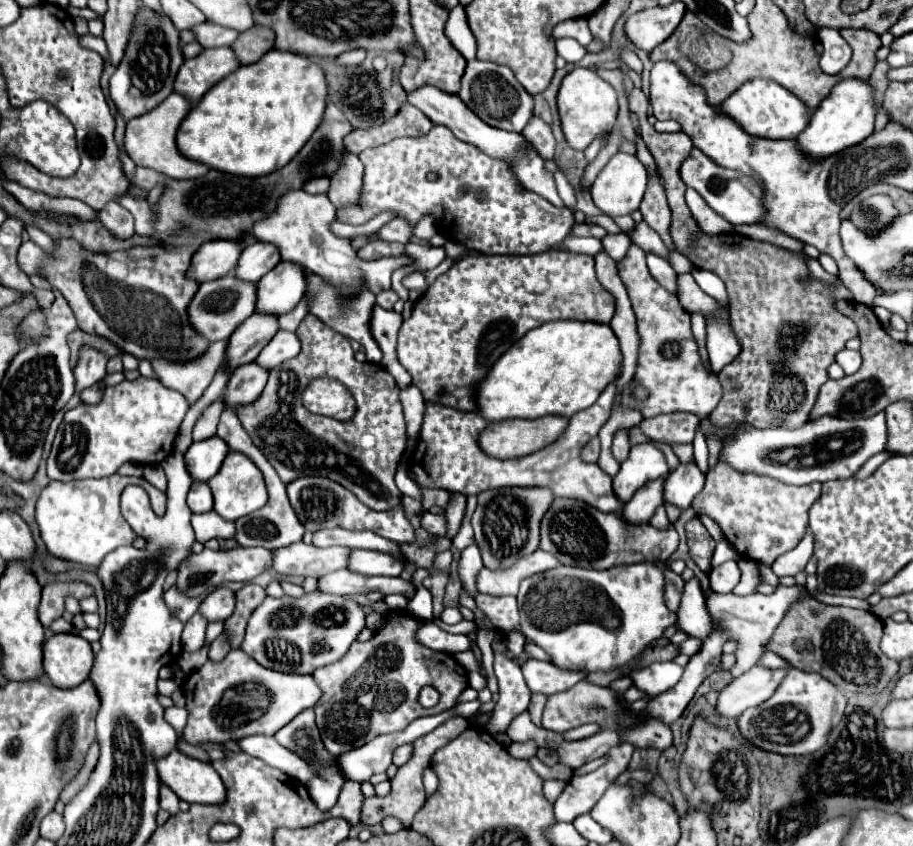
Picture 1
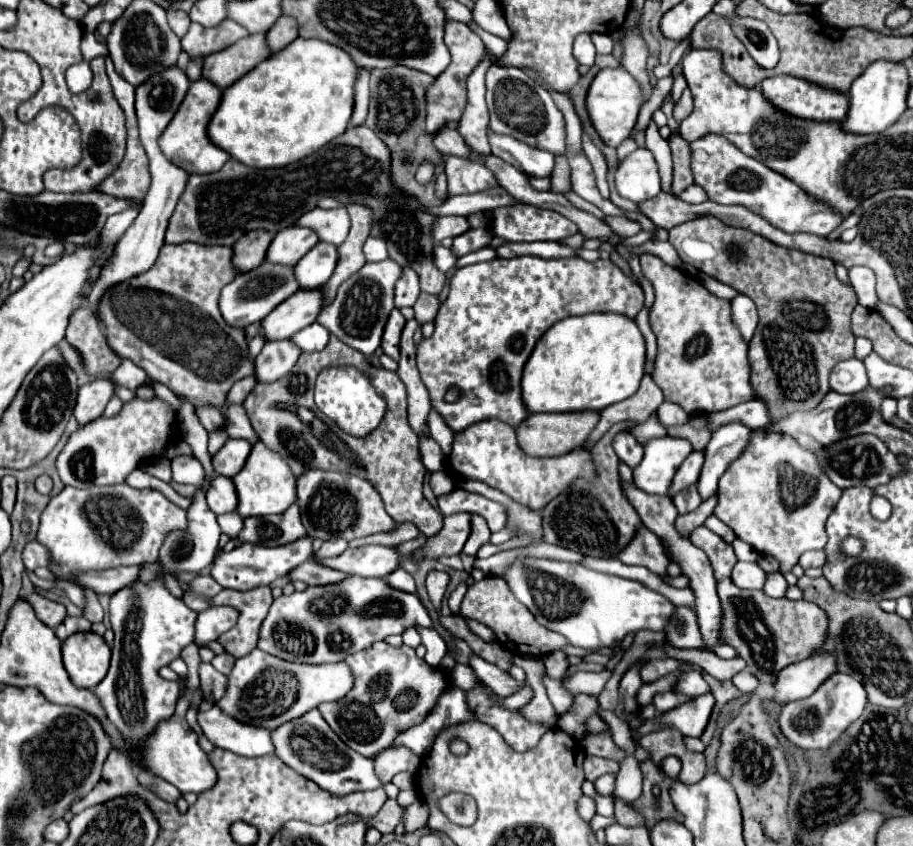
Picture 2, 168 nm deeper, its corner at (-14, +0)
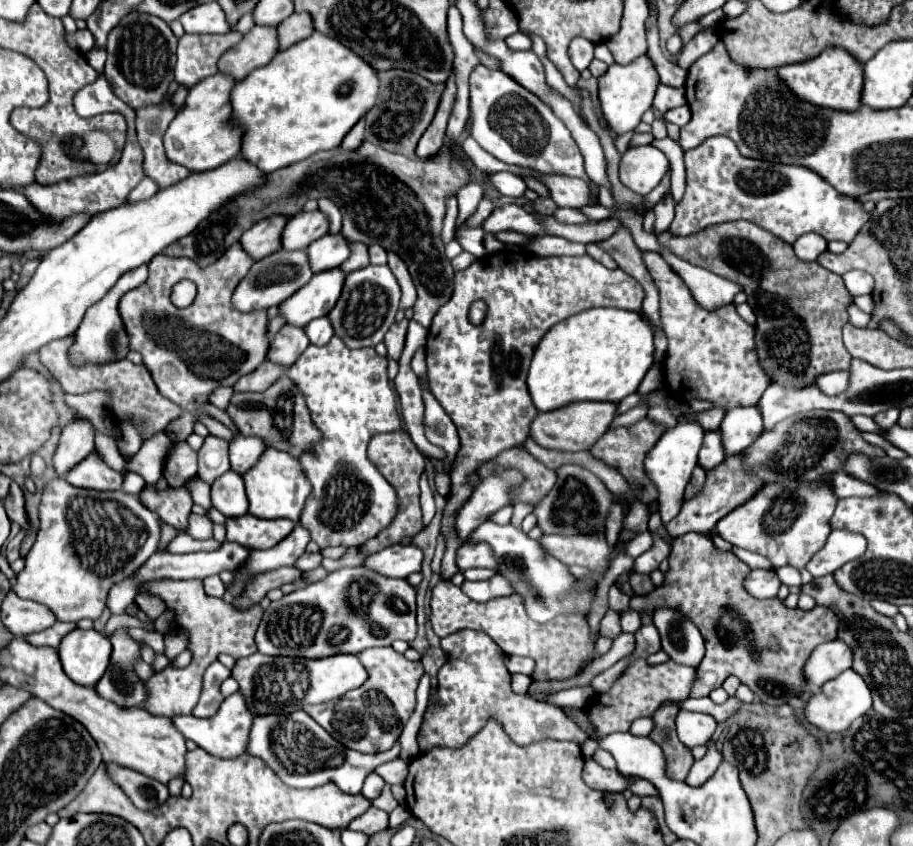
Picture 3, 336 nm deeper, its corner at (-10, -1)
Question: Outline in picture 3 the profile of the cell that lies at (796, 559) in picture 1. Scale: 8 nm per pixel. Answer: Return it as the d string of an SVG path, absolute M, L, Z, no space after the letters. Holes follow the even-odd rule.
M831 530L825 546L809 560L807 570L813 578L833 574L843 564L859 558L865 550L865 538L847 530Z

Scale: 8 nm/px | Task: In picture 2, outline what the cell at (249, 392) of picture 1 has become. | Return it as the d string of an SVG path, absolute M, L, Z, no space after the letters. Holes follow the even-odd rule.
M289 339L269 341L255 357L255 377L259 383L273 383L283 377L299 359L299 349Z

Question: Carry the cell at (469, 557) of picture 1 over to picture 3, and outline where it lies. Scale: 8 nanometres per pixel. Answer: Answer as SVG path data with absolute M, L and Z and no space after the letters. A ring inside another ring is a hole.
M527 502L515 504L515 506L513 506L513 518L511 518L511 524L517 526L517 528L521 528L521 520L523 520L527 514L531 514L533 510L535 510L533 504L527 504Z

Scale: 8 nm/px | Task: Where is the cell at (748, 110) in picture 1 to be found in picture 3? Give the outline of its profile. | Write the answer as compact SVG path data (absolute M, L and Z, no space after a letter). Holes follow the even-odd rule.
M831 46L811 60L781 66L779 76L783 78L783 82L787 82L787 86L791 86L791 90L795 90L795 94L799 94L799 98L807 98L807 102L817 102L817 106L847 112L853 112L861 106L863 64L843 48Z

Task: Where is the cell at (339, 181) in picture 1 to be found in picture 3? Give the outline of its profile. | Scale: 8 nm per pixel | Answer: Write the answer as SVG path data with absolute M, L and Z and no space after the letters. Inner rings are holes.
M351 242L351 256L341 264L341 270L347 272L353 272L353 270L359 270L363 266L369 266L369 254L367 254L367 246L361 244L361 242Z

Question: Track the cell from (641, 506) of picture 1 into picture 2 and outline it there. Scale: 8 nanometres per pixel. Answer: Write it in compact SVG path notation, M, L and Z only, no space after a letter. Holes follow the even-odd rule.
M693 451L683 465L679 467L679 471L673 477L673 483L669 487L669 497L675 497L679 491L687 489L689 485L693 485L699 479L699 469L703 465L703 451Z

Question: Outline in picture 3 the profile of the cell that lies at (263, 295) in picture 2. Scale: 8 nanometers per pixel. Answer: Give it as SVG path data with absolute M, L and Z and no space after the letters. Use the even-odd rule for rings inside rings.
M277 250L261 260L257 260L249 274L243 278L243 282L239 282L235 294L233 294L233 306L237 310L243 312L251 312L251 310L265 310L271 306L281 304L283 300L287 300L289 296L293 296L301 286L305 286L311 280L313 272L309 266L309 256L307 250Z

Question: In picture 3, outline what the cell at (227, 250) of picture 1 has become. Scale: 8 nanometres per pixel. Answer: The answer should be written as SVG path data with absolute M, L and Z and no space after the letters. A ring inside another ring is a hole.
M281 214L259 220L255 226L251 226L247 230L247 234L243 234L243 238L241 238L243 248L257 260L267 254L273 254L275 250L281 248L281 232L283 232L287 220L289 218L281 216Z

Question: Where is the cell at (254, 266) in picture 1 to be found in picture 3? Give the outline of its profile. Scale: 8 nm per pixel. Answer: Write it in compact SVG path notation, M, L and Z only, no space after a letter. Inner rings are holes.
M321 210L301 212L301 214L295 214L285 226L281 246L285 250L301 250L301 248L307 248L313 240L325 236L327 232L329 232L327 214L323 214Z

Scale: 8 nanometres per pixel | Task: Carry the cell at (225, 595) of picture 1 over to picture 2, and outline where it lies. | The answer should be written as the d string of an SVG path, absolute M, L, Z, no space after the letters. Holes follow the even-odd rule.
M217 605L201 611L195 623L195 633L197 633L195 643L203 645L207 641L219 639L219 635L229 631L237 623L237 619L239 619L239 611L229 605Z

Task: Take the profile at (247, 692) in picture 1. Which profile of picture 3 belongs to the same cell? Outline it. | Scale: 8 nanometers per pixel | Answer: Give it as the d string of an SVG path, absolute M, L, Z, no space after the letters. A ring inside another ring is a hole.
M253 654L237 660L231 676L239 682L239 690L253 714L289 714L307 704L321 704L341 698L347 690L359 688L369 676L359 656L333 654L325 658L291 658L291 656L263 656Z

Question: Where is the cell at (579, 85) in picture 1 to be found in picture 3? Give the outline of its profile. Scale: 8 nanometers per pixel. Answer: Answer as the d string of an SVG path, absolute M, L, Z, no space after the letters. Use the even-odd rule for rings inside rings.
M647 54L635 58L627 66L613 64L601 78L599 78L599 100L601 100L601 110L605 114L605 120L609 122L611 130L615 134L623 134L633 130L639 122L645 110L651 108L655 90L659 86L659 74L655 70L655 64L649 60Z

